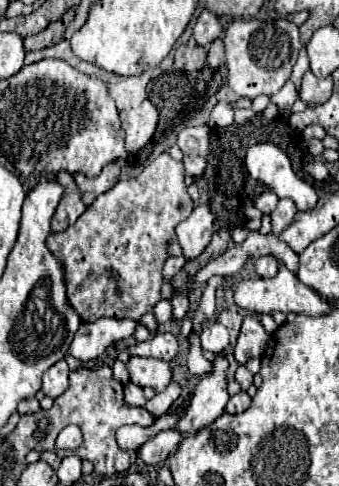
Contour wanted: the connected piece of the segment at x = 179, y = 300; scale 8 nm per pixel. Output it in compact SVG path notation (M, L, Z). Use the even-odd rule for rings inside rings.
M179 291L173 295L173 319L183 319L189 313L189 299L183 297Z

